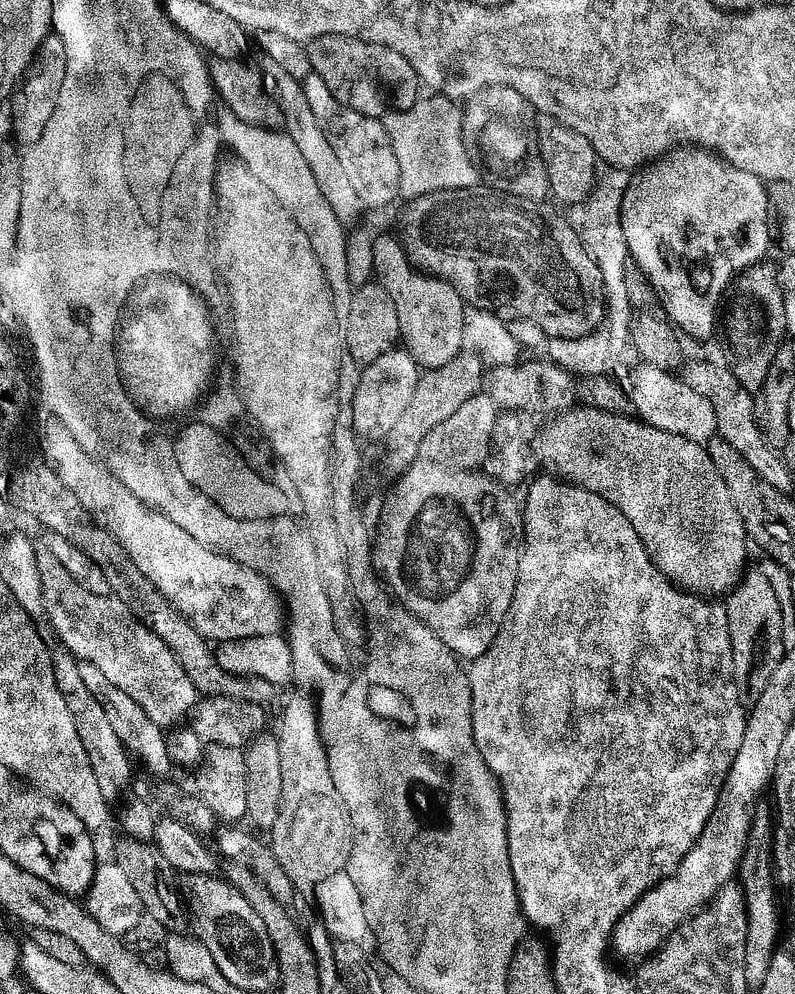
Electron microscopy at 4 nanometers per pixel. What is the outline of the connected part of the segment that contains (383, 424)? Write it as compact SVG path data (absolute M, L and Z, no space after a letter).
M403 351L384 352L361 371L360 384L356 388L356 396L352 399L350 411L352 415L351 426L355 429L358 437L387 437L388 433L394 430L402 410L406 410L406 406L410 404L410 398L414 396L414 390L420 381L422 368L416 365L411 351Z

